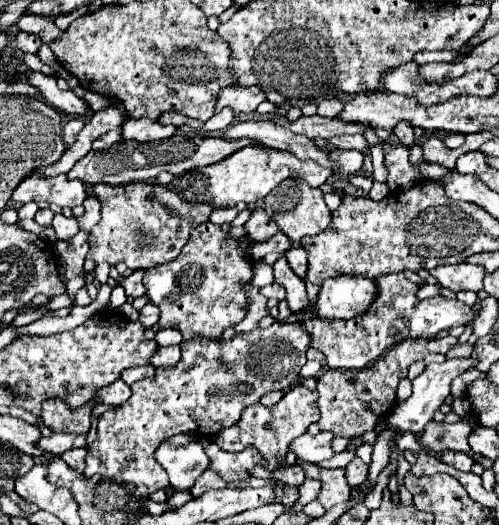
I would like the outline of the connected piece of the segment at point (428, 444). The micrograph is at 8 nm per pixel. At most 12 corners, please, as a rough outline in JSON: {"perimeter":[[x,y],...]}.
{"perimeter":[[430,422],[420,444],[436,458],[442,452],[466,452],[468,446],[468,422]]}

